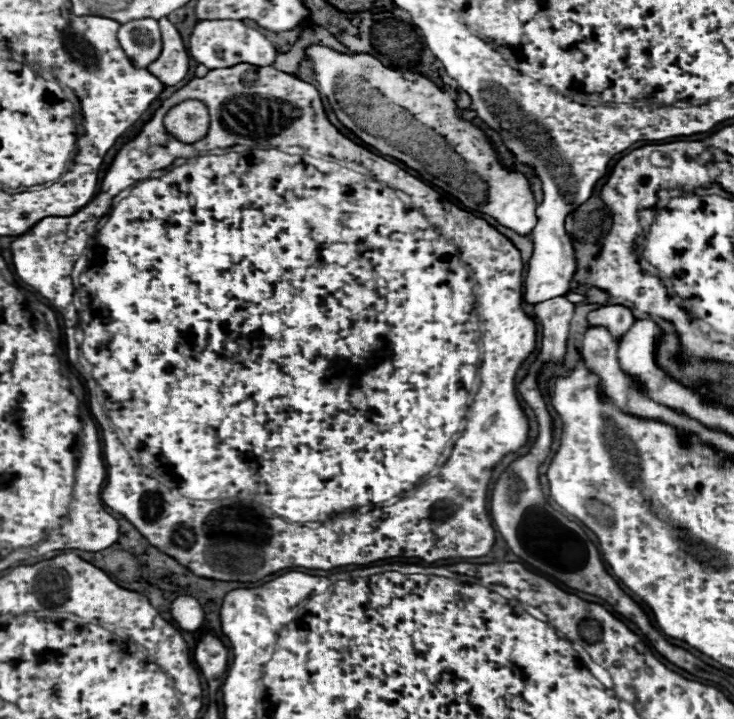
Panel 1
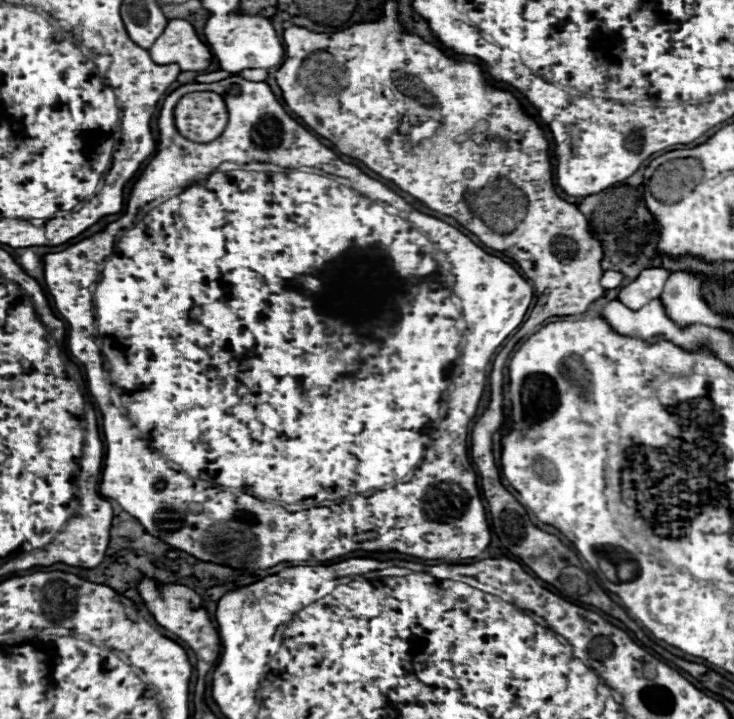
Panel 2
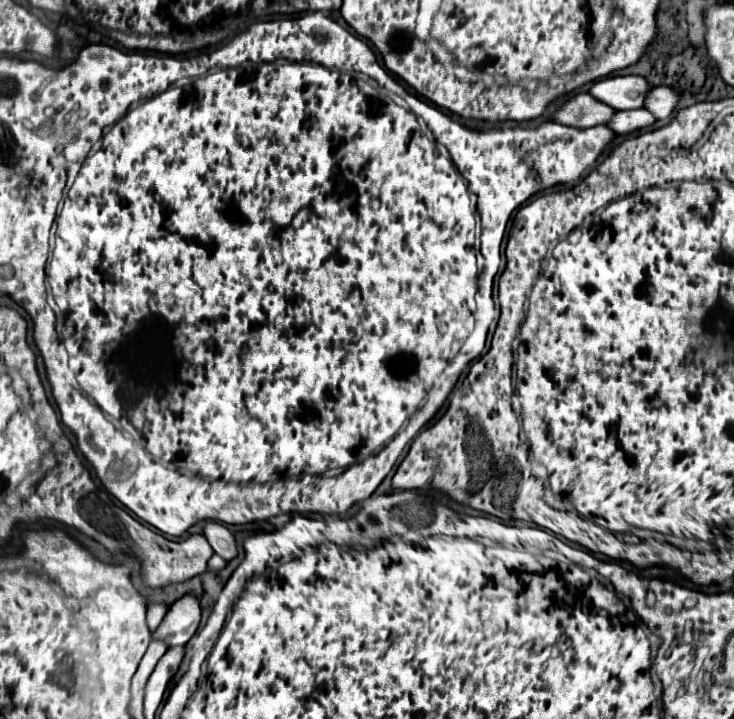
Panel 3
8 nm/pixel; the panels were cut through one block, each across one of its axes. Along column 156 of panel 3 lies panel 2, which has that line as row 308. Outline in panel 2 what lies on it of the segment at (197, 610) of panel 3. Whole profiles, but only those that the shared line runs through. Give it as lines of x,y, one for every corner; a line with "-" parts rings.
662,268
642,270
642,274
634,282
630,282
618,292
618,300
630,310
638,310
662,294
666,280
668,272

